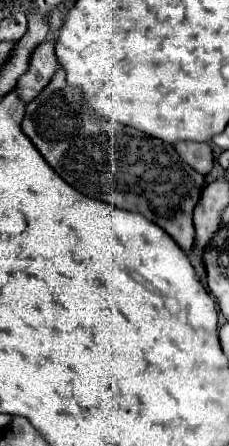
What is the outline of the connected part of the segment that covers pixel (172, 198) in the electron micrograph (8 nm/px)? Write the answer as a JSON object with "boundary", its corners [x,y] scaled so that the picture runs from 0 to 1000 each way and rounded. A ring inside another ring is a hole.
{"boundary":[[[271,150],[166,217],[114,235],[96,294],[201,365],[332,428],[393,446],[445,446],[507,469],[611,473],[830,567],[847,545],[838,473],[891,419],[891,392],[803,370],[742,325],[725,330],[725,321],[681,316],[585,285],[524,280],[498,267],[410,253],[367,226],[367,209],[288,186],[288,159]],[[725,361],[742,361],[742,374]]]}

